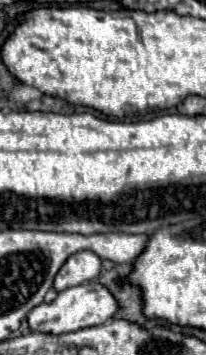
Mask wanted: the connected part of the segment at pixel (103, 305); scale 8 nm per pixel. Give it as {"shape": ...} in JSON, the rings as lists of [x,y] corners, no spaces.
{"shape":[[[88,282],[80,286],[72,286],[58,294],[58,298],[52,304],[40,304],[28,314],[28,324],[36,332],[48,332],[48,334],[64,334],[74,332],[90,326],[104,324],[118,312],[118,300],[110,294],[110,290],[98,282]]]}

